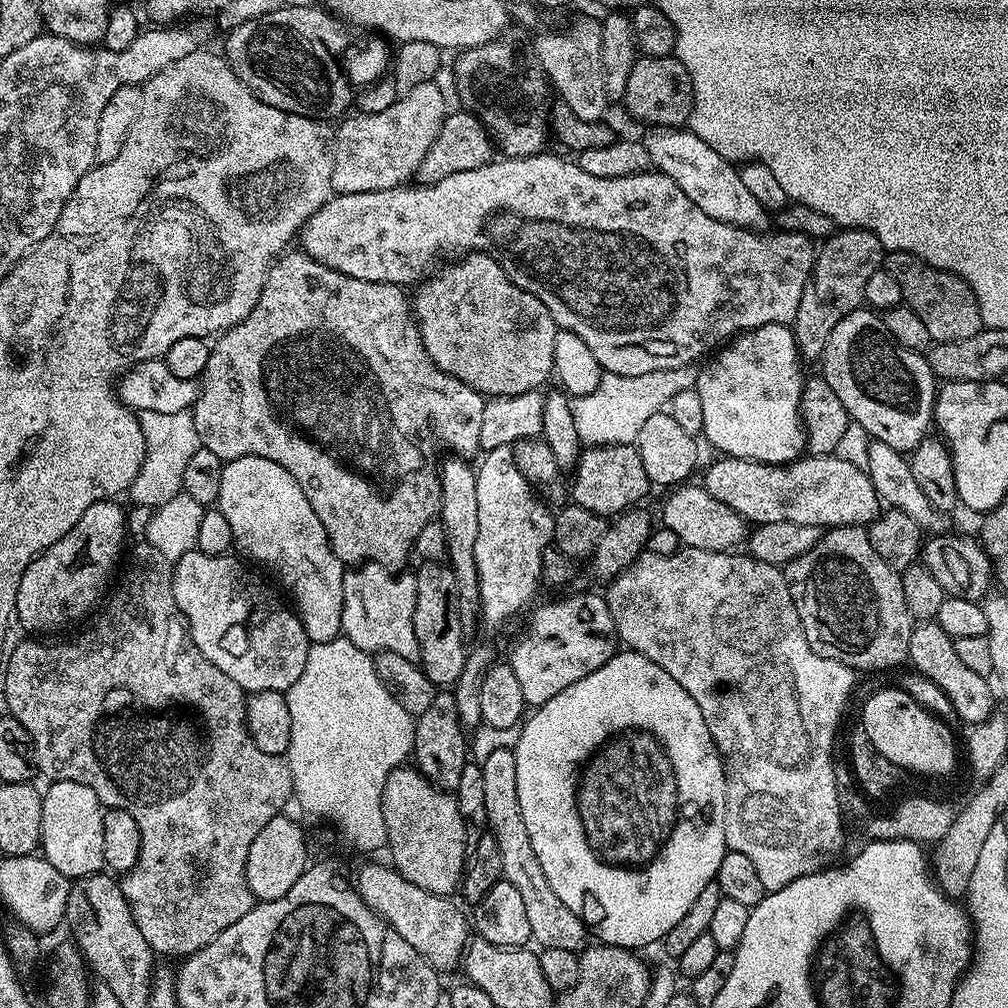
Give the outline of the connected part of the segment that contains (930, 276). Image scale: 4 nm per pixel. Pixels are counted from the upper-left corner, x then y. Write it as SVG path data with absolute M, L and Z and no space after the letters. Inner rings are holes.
M909 252L887 253L882 261L882 268L890 274L890 278L894 278L894 282L898 282L903 303L910 310L914 310L918 318L922 318L933 341L961 340L978 334L984 327L978 298L974 298L974 290L961 276L938 270Z

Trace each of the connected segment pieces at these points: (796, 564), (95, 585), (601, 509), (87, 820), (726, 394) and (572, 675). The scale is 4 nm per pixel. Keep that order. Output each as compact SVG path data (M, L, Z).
M863 539L856 540L849 546L848 556L852 560L820 555L808 552L790 561L783 569L784 581L788 584L790 598L794 598L794 606L798 610L806 642L810 642L810 650L814 650L814 654L822 654L822 658L842 662L860 674L884 672L887 668L898 667L900 663L903 665L910 650L914 617L908 613L906 594L902 594L901 573L882 562L878 554L874 554L874 546L865 543Z
M115 499L94 502L94 506L90 506L90 510L86 510L86 514L82 514L82 518L78 518L74 530L70 530L70 534L62 534L62 538L58 538L58 542L54 542L54 546L50 546L41 556L35 556L30 562L30 566L18 582L14 613L18 624L20 620L21 626L28 631L25 633L48 634L44 632L60 632L63 628L78 623L96 603L99 605L105 599L110 588L110 581L113 579L114 573L121 563L122 553L125 551L126 529L124 518L126 512L123 507L120 509L116 503Z
M635 443L585 447L571 476L570 496L574 503L605 518L615 518L621 512L629 511L650 491L648 475Z
M53 780L43 789L42 834L39 851L46 862L69 878L94 876L105 871L102 854L102 822L105 809L100 800L82 782Z
M786 324L758 326L727 341L699 369L695 390L698 398L702 398L703 439L708 439L717 448L717 453L763 464L787 466L800 459L806 452L806 433L804 423L800 421L800 399L806 372L800 369L800 364L802 357L796 339Z
M568 596L557 604L544 604L532 616L524 637L512 648L510 663L514 672L514 678L518 680L518 686L522 686L522 698L525 705L539 706L550 702L554 694L562 694L566 686L574 686L586 674L594 674L598 666L606 666L611 656L618 651L618 637L614 618L610 618L607 599L600 596Z

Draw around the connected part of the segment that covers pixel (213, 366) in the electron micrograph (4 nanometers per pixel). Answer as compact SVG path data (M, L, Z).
M288 250L277 259L276 263L268 270L268 277L262 286L262 294L258 298L258 302L254 306L254 310L250 310L250 314L246 314L246 318L242 322L238 322L232 328L227 328L225 332L219 333L215 337L214 343L210 347L210 358L206 362L206 370L202 379L199 381L200 394L196 398L196 403L192 405L190 411L194 418L194 430L198 430L198 438L200 446L206 450L210 450L210 454L218 454L218 458L225 462L237 460L238 458L246 458L247 456L257 456L258 458L270 458L270 462L278 462L278 466L282 466L282 470L286 470L286 474L290 474L290 478L294 478L294 482L298 482L298 486L302 486L302 494L306 494L306 502L310 502L310 506L314 506L314 514L318 514L318 522L322 522L322 526L328 535L330 546L334 550L334 554L339 560L348 566L359 566L365 562L381 564L382 567L389 570L400 570L405 567L404 564L408 560L408 555L413 555L416 539L422 531L422 526L433 523L437 519L440 510L440 481L438 479L437 469L432 469L432 464L428 461L428 456L424 453L424 440L420 437L420 432L424 432L429 428L430 431L436 432L436 440L460 458L472 458L475 452L481 451L479 439L482 431L482 414L486 403L485 397L479 392L475 392L466 382L462 382L458 378L454 378L450 374L446 374L440 367L430 358L430 354L426 354L426 346L422 342L422 334L420 328L416 325L413 305L404 297L405 289L398 284L375 284L374 282L362 282L362 278L350 278L346 274L342 274L338 270L330 270L330 266L322 266L322 262L318 262L314 258L307 256L302 250Z

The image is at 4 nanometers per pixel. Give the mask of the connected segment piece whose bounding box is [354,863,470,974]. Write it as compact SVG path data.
M364 864L360 868L360 873L354 876L354 887L366 902L366 906L372 912L377 912L394 931L402 934L402 938L406 938L406 942L410 942L410 946L414 946L414 950L418 950L418 954L422 954L422 958L427 960L437 973L445 974L444 972L450 971L455 964L457 967L461 963L470 939L469 917L463 916L451 904L453 901L449 897L439 896L430 890L422 890L422 886L414 886L414 882L402 878L402 874L396 871L395 867L385 864Z

